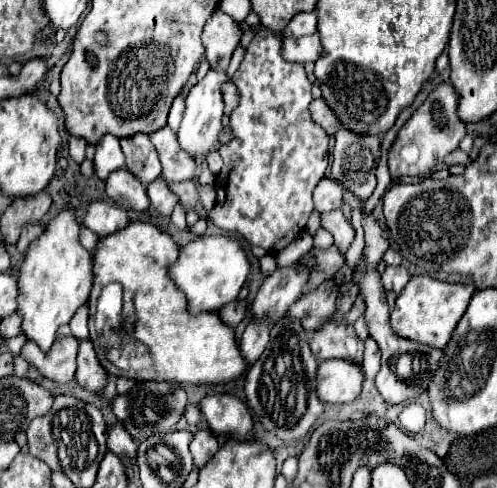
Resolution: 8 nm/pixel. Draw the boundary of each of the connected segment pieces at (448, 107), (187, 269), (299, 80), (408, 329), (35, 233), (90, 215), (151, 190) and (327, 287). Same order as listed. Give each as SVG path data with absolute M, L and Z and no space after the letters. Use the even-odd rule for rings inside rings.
M443 83L437 87L427 101L413 113L413 117L399 129L393 145L387 153L387 167L391 173L391 179L397 177L425 177L431 173L431 169L459 147L459 141L467 135L467 125L457 115L459 107L459 95L455 87L449 83Z
M203 235L187 243L181 249L179 259L169 267L171 279L185 293L191 313L219 311L221 305L237 299L241 287L247 281L249 271L251 271L251 263L241 243L229 235L213 235L213 237Z
M259 29L247 47L241 67L233 75L233 83L241 93L237 109L229 117L231 139L219 145L223 169L217 175L217 203L211 209L211 221L229 233L243 235L251 245L263 247L267 253L279 253L303 229L313 211L313 189L325 177L329 165L329 135L311 117L309 105L311 81L305 75L303 63L291 63L283 57L283 39L269 29Z
M413 275L405 289L399 293L395 309L391 311L391 327L399 337L415 339L423 345L443 349L449 343L459 319L463 317L473 293L473 285L443 283L429 275Z
M39 223L25 225L23 231L21 231L21 237L19 237L19 241L17 241L17 249L19 249L21 253L25 253L27 247L29 247L29 243L31 243L33 239L37 239L41 233L43 233L43 227L41 227Z
M93 201L87 209L87 215L83 219L83 225L89 227L97 237L113 235L115 231L129 225L127 211L115 203L107 201Z
M157 177L155 181L151 181L147 185L147 195L149 195L149 201L151 205L163 215L163 217L169 217L175 203L179 201L177 195L169 189L167 181L163 181L163 177Z
M329 279L323 281L315 291L309 291L301 295L289 309L291 317L299 317L303 321L303 327L313 331L317 329L327 317L335 313L335 299L337 299L339 287Z

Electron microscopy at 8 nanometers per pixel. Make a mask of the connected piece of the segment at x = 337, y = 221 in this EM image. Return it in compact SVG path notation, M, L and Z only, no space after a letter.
M339 209L331 211L331 213L323 213L321 215L321 227L325 227L333 235L335 247L345 257L349 247L351 247L351 243L353 243L353 239L355 239L355 231L353 231L351 223L345 217L341 217L341 215L343 213Z

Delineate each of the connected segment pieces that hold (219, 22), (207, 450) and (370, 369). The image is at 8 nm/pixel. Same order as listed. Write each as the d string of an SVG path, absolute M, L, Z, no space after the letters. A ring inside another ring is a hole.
M215 11L215 17L205 25L201 41L205 45L205 57L209 59L209 65L213 69L227 69L233 49L237 47L237 41L241 41L241 27L237 27L237 21L223 13Z
M197 431L193 435L193 441L191 441L189 449L191 449L195 465L201 469L215 455L215 451L219 449L219 441L211 431Z
M367 337L365 339L365 357L363 357L363 375L365 375L365 379L373 379L379 373L379 363L381 363L379 347L371 337Z

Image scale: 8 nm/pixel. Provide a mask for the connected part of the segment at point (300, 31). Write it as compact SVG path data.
M307 11L307 13L297 13L287 29L283 31L285 37L303 37L303 35L311 35L317 31L317 13L315 11Z

